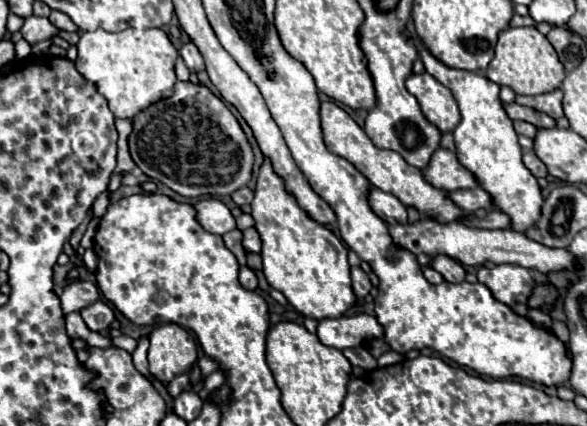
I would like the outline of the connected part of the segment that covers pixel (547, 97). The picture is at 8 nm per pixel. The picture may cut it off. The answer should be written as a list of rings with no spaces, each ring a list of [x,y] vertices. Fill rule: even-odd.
[[[553,90],[539,96],[517,96],[515,102],[521,106],[529,106],[537,112],[545,112],[555,120],[563,118],[563,92],[561,90]]]

